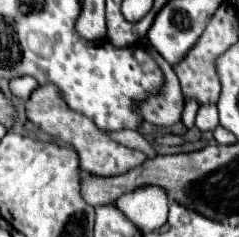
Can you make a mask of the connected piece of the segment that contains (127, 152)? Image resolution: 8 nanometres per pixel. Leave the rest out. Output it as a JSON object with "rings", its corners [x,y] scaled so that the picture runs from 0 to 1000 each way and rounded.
{"rings":[[[230,354],[155,363],[155,380],[113,422],[113,489],[155,540],[172,540],[197,565],[255,582],[264,599],[297,608],[331,650],[339,717],[364,726],[364,734],[389,734],[389,743],[414,743],[414,751],[506,743],[506,734],[540,726],[548,709],[590,700],[615,675],[615,658],[582,650],[582,633],[548,633],[515,608],[490,608],[456,565],[414,549],[381,498],[347,489],[339,473],[280,456],[280,439],[272,439],[272,422],[247,397],[247,371]]]}

